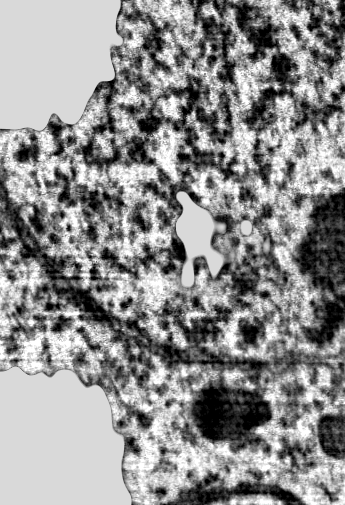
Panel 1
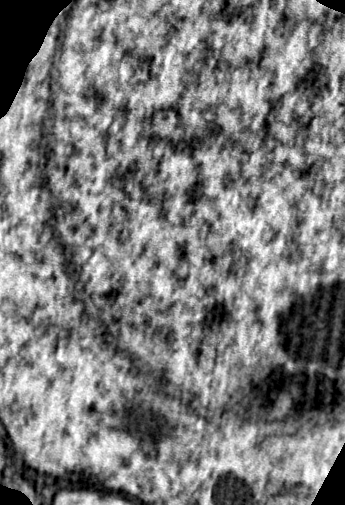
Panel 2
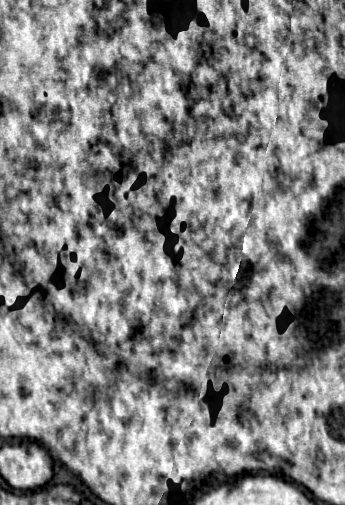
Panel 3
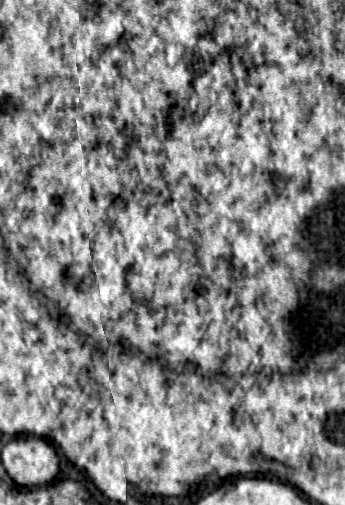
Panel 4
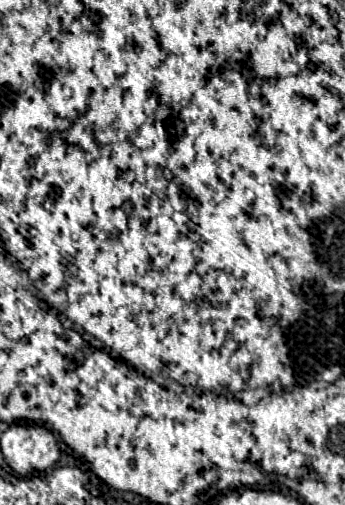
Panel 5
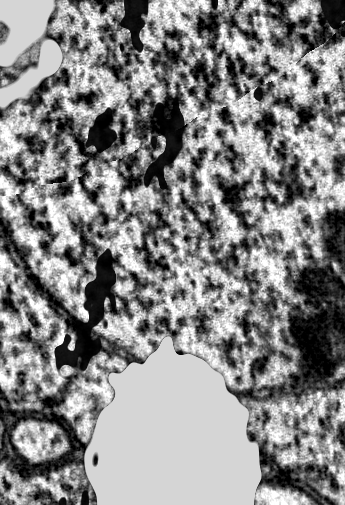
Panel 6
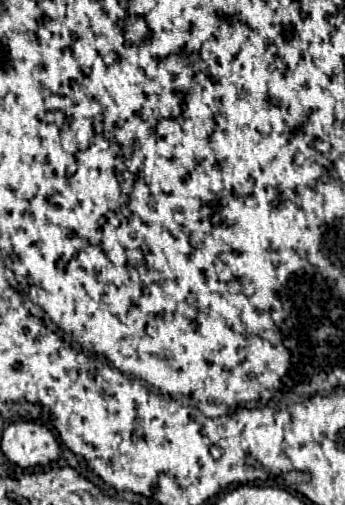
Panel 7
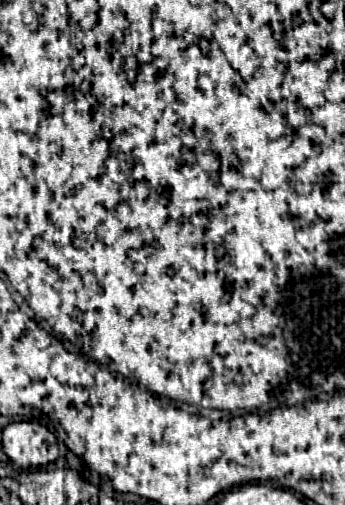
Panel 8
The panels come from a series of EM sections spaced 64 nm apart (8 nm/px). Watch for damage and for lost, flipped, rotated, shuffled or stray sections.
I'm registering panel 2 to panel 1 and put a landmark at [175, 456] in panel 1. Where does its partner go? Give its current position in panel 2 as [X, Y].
[78, 433]

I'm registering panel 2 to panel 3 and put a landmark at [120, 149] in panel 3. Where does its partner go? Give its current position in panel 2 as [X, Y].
[186, 125]

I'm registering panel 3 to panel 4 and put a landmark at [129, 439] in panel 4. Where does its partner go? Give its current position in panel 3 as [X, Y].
[126, 466]

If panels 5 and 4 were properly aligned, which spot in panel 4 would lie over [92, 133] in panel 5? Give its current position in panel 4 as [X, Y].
[91, 121]

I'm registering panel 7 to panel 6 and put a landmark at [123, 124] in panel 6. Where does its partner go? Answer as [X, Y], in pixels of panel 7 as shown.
[134, 119]

